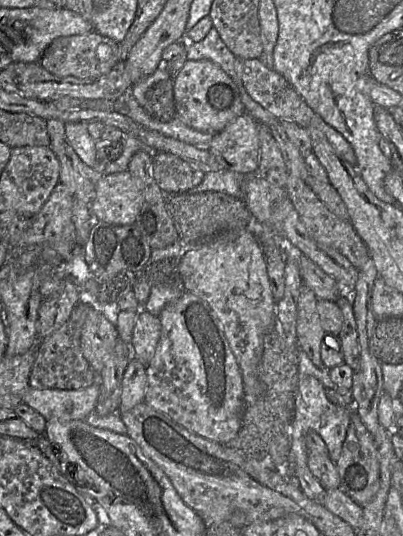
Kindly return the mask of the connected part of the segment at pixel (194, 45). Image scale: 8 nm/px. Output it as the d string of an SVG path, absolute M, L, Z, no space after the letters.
M214 27L201 41L188 42L186 50L188 60L208 59L220 66L238 87L242 85L235 71L237 57L229 50Z

